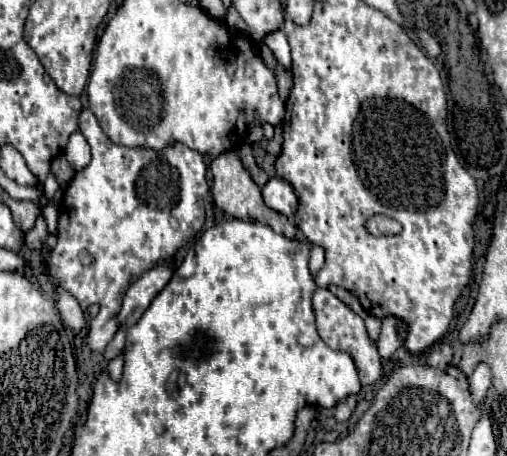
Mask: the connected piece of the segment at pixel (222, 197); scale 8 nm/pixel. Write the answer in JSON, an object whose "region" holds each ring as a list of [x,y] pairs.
{"region":[[[224,152],[222,156],[214,158],[212,164],[210,164],[210,170],[212,170],[212,196],[214,196],[214,204],[220,210],[224,210],[226,214],[230,214],[234,218],[240,218],[240,220],[250,218],[250,220],[256,220],[260,224],[266,224],[278,234],[284,234],[284,236],[290,236],[290,238],[296,236],[292,222],[286,216],[270,210],[264,204],[260,188],[254,184],[254,180],[250,178],[250,174],[246,172],[246,168],[242,166],[240,158],[234,152]]]}

